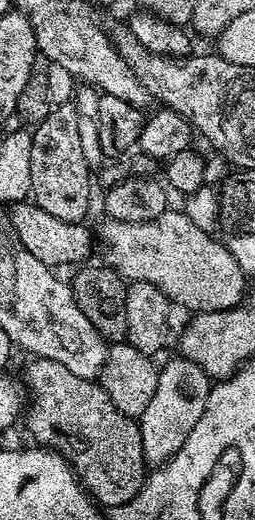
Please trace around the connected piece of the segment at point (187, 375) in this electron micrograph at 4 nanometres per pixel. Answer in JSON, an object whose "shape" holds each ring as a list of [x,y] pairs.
{"shape":[[[174,356],[159,370],[157,392],[153,392],[153,400],[145,407],[145,412],[137,420],[141,428],[141,440],[148,467],[154,468],[167,462],[185,444],[189,432],[197,428],[197,420],[205,412],[205,404],[209,400],[209,392],[213,385],[211,379],[197,364],[188,358]]]}

